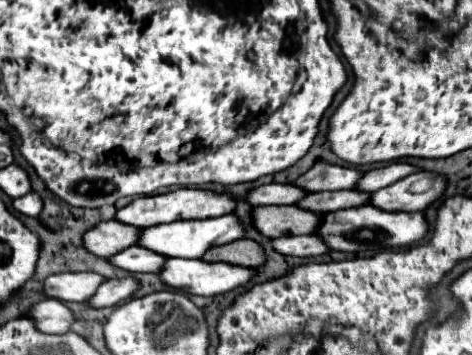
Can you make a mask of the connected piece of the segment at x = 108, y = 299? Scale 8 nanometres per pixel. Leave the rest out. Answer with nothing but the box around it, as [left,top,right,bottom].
[89,276,139,308]

